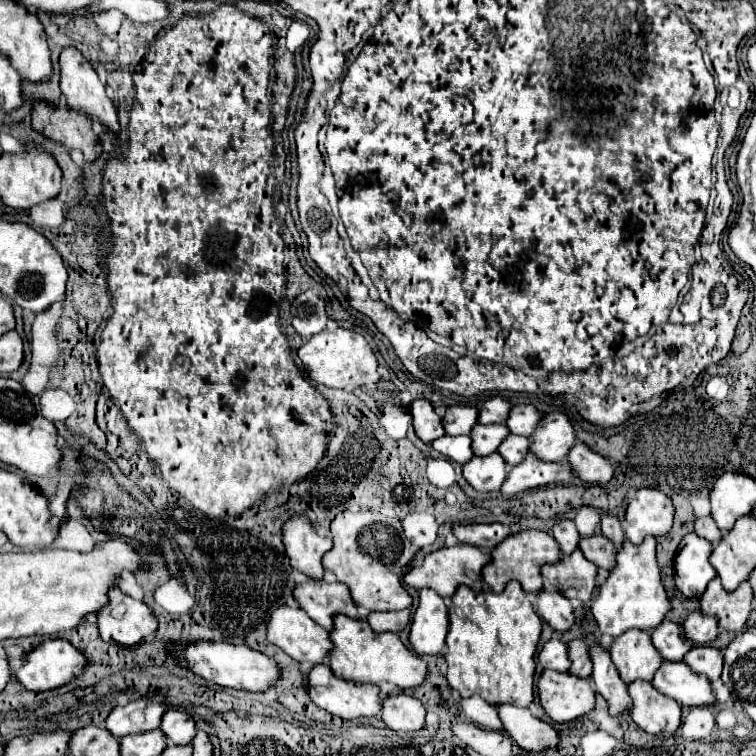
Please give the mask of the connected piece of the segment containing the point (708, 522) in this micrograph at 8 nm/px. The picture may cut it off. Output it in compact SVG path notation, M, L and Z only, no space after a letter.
M710 516L698 518L698 520L696 520L696 526L694 526L694 532L696 532L698 536L710 540L712 544L718 544L718 542L722 540L722 532L720 532L720 528L716 526L716 522L714 522Z

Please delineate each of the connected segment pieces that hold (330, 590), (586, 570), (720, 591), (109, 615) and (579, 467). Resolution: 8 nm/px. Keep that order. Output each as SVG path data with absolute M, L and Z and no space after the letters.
M306 580L296 586L294 598L300 602L302 610L328 632L332 630L334 616L344 614L348 618L360 620L358 606L350 596L348 586L340 582L324 582L324 580Z
M580 550L564 556L556 566L544 566L544 580L550 588L558 590L570 600L590 602L596 590L598 568L584 558Z
M714 578L708 584L708 590L700 598L700 608L704 614L720 618L720 628L728 632L740 632L752 610L752 588L750 582L742 582L738 590L726 592L720 584L720 578Z
M120 588L112 592L110 604L98 614L98 630L104 642L116 642L132 648L140 646L158 628L158 620L152 610L124 594Z
M574 444L566 460L572 472L586 484L604 486L614 476L614 466L604 456L592 452L586 444Z

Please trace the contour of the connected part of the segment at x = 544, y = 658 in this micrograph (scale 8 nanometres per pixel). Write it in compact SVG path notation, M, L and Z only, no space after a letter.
M554 636L550 642L544 644L538 660L544 668L556 670L556 672L568 672L572 666L570 656L568 656L568 644L562 642L562 638L558 636Z

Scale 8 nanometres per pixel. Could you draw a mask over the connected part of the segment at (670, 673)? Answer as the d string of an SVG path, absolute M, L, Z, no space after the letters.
M662 662L652 686L682 706L710 706L716 702L710 680L704 674L694 674L684 662Z

